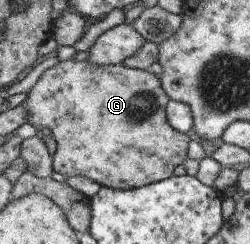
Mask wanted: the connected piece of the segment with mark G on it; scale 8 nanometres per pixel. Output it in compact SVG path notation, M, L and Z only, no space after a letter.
M70 59L45 70L21 104L28 112L26 121L37 129L48 127L55 139L56 150L51 157L53 171L66 178L84 176L100 185L120 190L169 178L174 167L187 158L188 137L166 123L164 107L167 100L159 78L148 69L137 70L119 64L99 66Z

